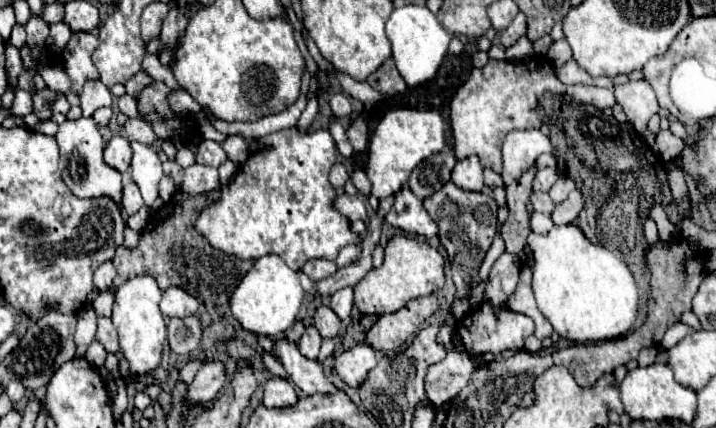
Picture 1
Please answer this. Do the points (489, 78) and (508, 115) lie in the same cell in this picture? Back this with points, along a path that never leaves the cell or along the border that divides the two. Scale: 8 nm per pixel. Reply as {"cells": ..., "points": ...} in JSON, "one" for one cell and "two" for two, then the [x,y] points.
{"cells":"one","points":[[496,100]]}

